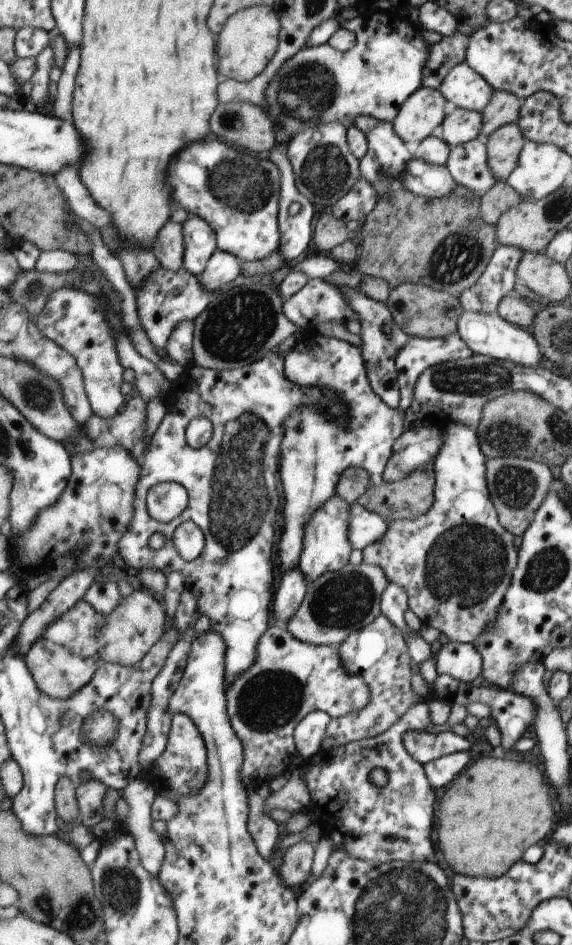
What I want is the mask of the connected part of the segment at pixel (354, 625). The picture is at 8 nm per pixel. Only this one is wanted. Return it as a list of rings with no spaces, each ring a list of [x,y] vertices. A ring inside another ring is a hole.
[[[360,563],[349,564],[341,571],[329,572],[317,578],[308,588],[305,600],[285,627],[297,640],[309,644],[341,649],[349,634],[370,624],[379,614],[381,592],[389,582],[379,566]]]

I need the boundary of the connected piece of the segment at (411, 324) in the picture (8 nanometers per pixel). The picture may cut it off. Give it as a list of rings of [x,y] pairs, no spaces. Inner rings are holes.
[[[406,281],[400,287],[390,290],[385,304],[397,328],[407,337],[443,339],[456,333],[456,324],[463,310],[457,300],[447,292]]]

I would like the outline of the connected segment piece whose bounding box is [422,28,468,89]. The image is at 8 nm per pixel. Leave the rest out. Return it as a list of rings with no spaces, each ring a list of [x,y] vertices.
[[[458,28],[451,36],[443,37],[428,48],[428,60],[423,68],[423,86],[438,89],[444,76],[456,64],[464,61],[468,48],[468,33]]]

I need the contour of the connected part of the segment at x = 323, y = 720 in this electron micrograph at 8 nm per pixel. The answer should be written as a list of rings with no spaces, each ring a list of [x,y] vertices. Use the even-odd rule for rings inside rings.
[[[327,712],[310,714],[304,719],[294,733],[300,756],[310,756],[318,751],[318,743],[324,735],[332,717]]]

